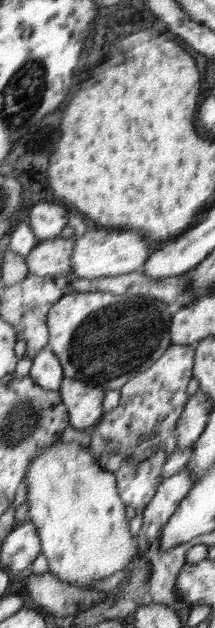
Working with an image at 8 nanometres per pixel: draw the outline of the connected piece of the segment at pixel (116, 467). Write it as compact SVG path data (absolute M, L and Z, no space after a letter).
M194 344L170 345L164 351L164 355L159 357L151 367L143 372L139 371L124 382L123 387L120 388L119 403L109 413L104 413L93 426L89 450L96 455L101 467L116 475L120 498L125 505L145 508L160 488L164 466L179 445L177 427L179 427L180 416L183 415L184 405L191 399L186 389L189 380L194 376L195 353Z

